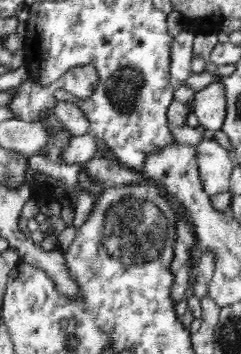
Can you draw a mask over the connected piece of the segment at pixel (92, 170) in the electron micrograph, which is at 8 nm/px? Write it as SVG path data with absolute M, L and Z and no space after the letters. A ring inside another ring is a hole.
M99 153L94 154L94 158L90 158L84 165L88 177L96 177L106 187L128 186L130 182L140 182L137 170L126 167L118 160L104 158Z

